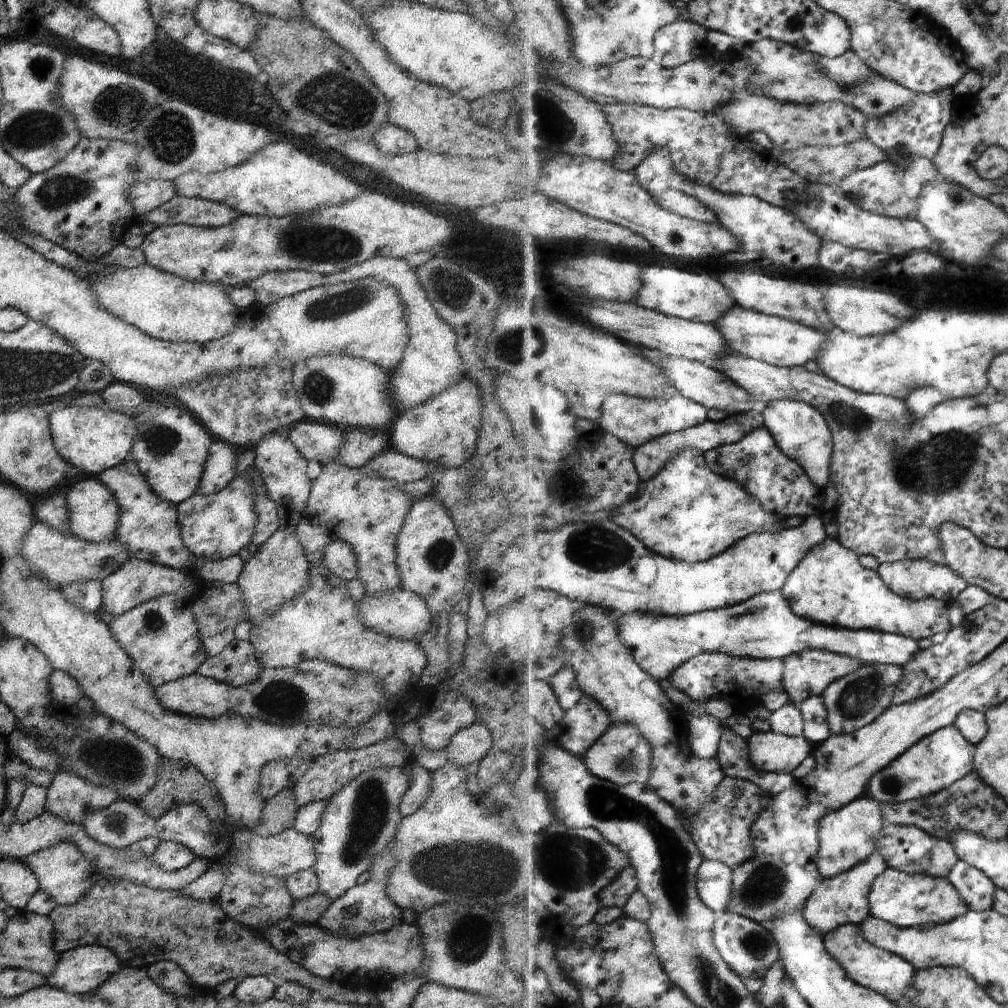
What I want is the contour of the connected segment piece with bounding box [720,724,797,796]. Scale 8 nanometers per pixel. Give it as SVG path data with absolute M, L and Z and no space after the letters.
M724 724L720 741L720 762L727 777L754 781L775 795L792 788L797 779L792 773L782 773L782 784L772 780L774 774L760 771L751 756L751 742Z

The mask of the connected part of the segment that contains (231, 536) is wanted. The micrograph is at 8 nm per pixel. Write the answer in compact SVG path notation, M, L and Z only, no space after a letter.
M249 472L243 475L236 475L226 488L213 495L203 495L194 493L190 498L177 504L177 521L180 527L180 534L184 546L196 556L206 557L210 560L222 560L229 556L237 555L241 548L251 543L255 524L257 523L257 514L255 513L255 500L258 495L266 495L266 488L262 482L256 483Z

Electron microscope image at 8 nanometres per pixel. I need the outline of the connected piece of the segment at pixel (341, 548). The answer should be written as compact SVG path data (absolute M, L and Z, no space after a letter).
M335 538L320 557L333 575L339 576L342 580L357 578L358 561L355 552L342 539Z

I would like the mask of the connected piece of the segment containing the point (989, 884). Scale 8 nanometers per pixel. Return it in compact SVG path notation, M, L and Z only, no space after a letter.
M960 860L948 879L956 885L965 903L973 911L989 911L995 908L999 886L982 869Z

